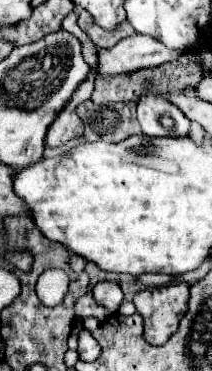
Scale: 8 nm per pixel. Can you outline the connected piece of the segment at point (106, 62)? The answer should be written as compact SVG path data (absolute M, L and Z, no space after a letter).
M131 35L121 39L113 49L99 49L99 73L131 73L147 67L159 67L177 59L181 51L167 49L149 35Z

